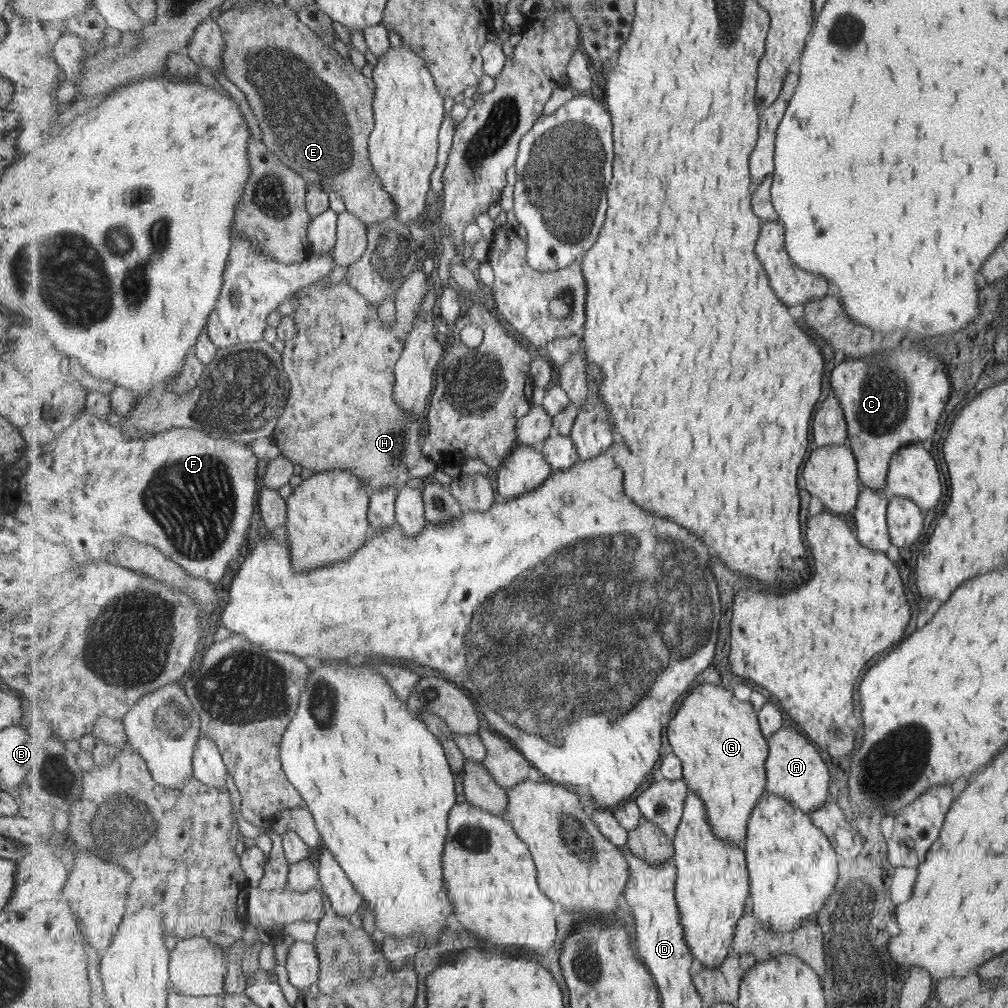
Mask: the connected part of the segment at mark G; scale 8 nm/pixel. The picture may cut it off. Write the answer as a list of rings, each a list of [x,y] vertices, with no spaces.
[[[701,684],[679,707],[669,722],[668,742],[684,766],[684,780],[690,792],[701,796],[709,824],[723,842],[745,848],[749,818],[768,785],[766,760],[768,738],[762,731],[758,712],[741,702],[721,684]]]

